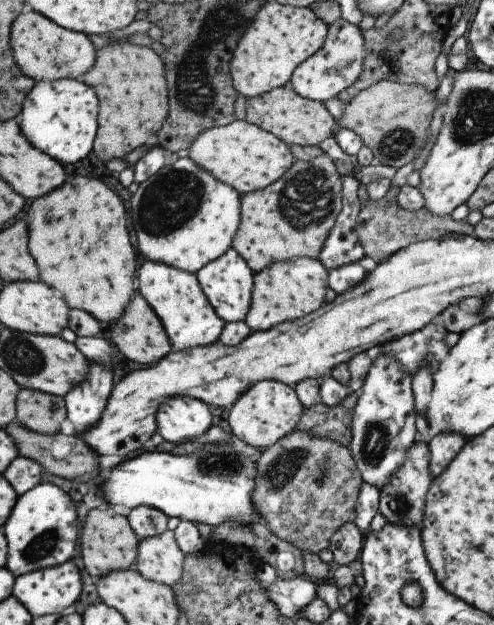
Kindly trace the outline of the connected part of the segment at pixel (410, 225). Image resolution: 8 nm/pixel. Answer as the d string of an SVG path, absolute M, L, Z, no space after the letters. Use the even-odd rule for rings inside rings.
M397 187L389 188L382 203L369 199L358 211L356 234L363 248L363 253L370 260L381 263L397 250L402 250L410 243L425 241L428 239L441 239L447 235L471 235L473 226L468 225L466 220L455 221L450 215L431 215L426 209L404 210L395 201L398 192Z

